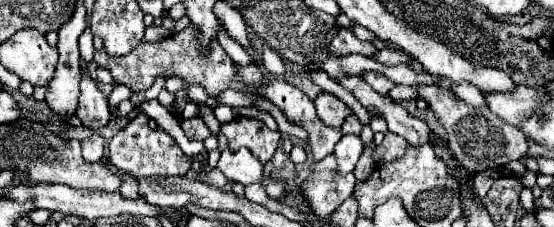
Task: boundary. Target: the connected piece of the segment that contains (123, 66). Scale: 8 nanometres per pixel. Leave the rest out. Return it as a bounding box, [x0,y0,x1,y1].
[94,28,260,96]

